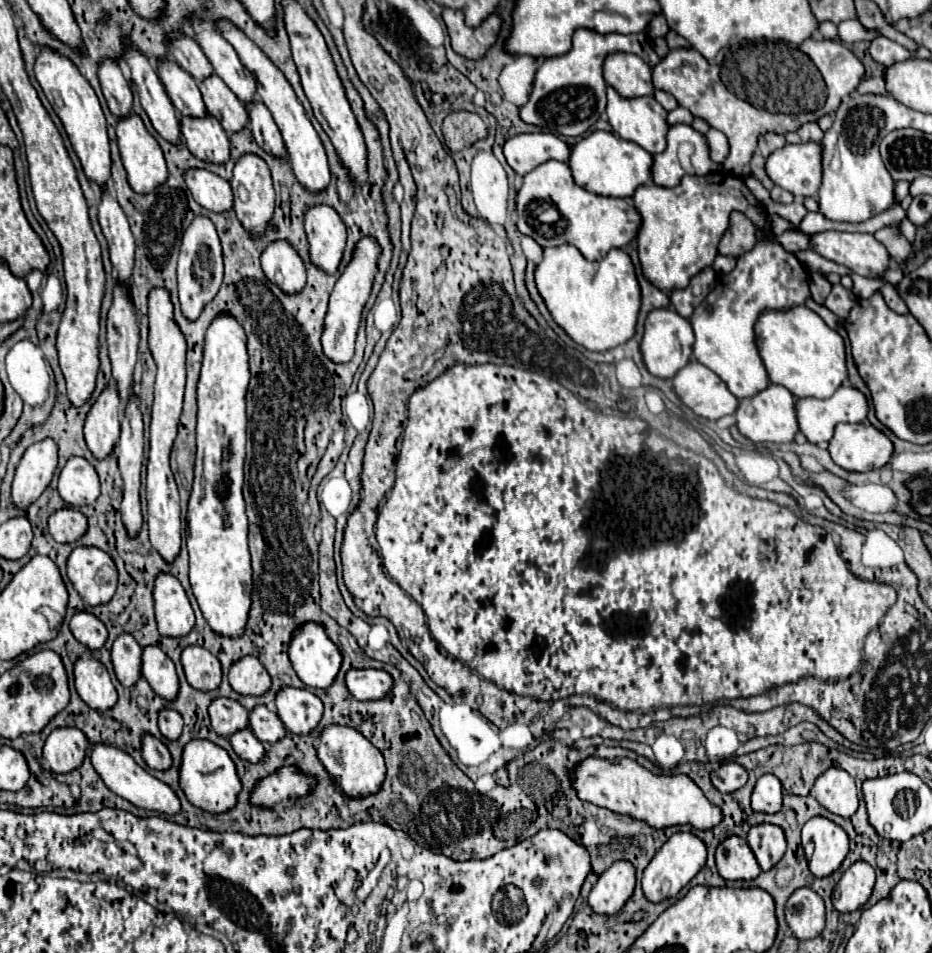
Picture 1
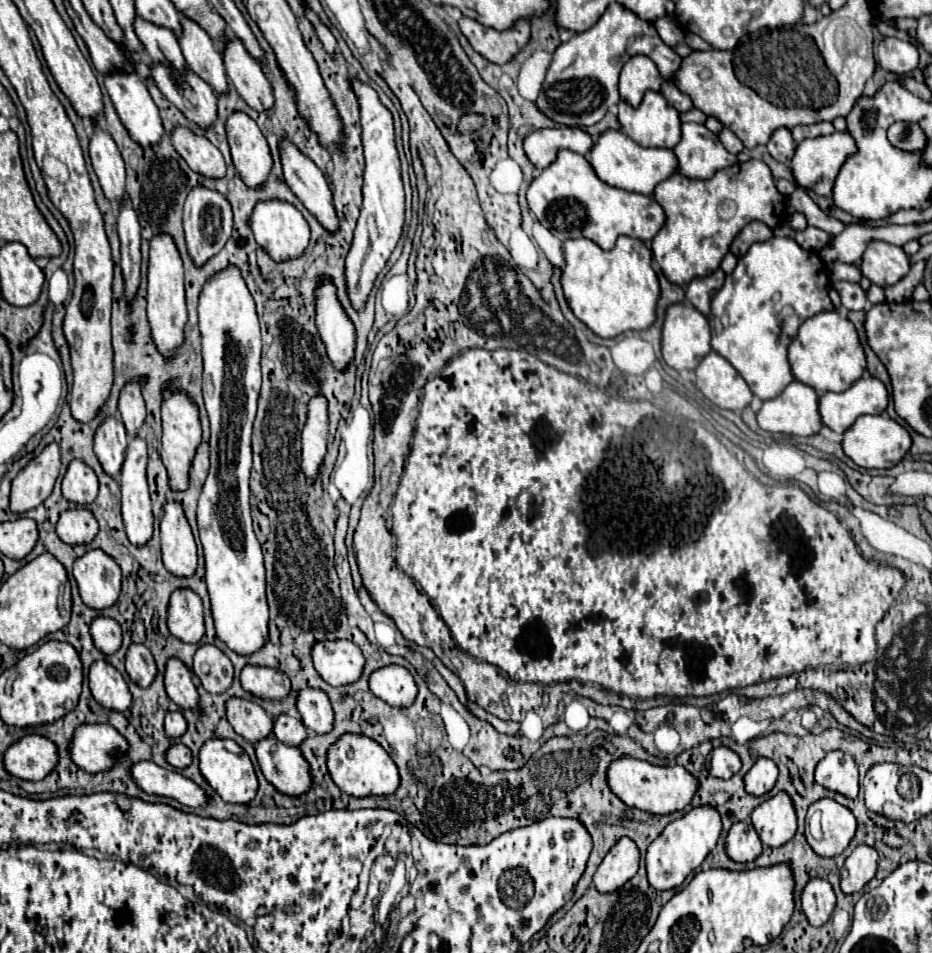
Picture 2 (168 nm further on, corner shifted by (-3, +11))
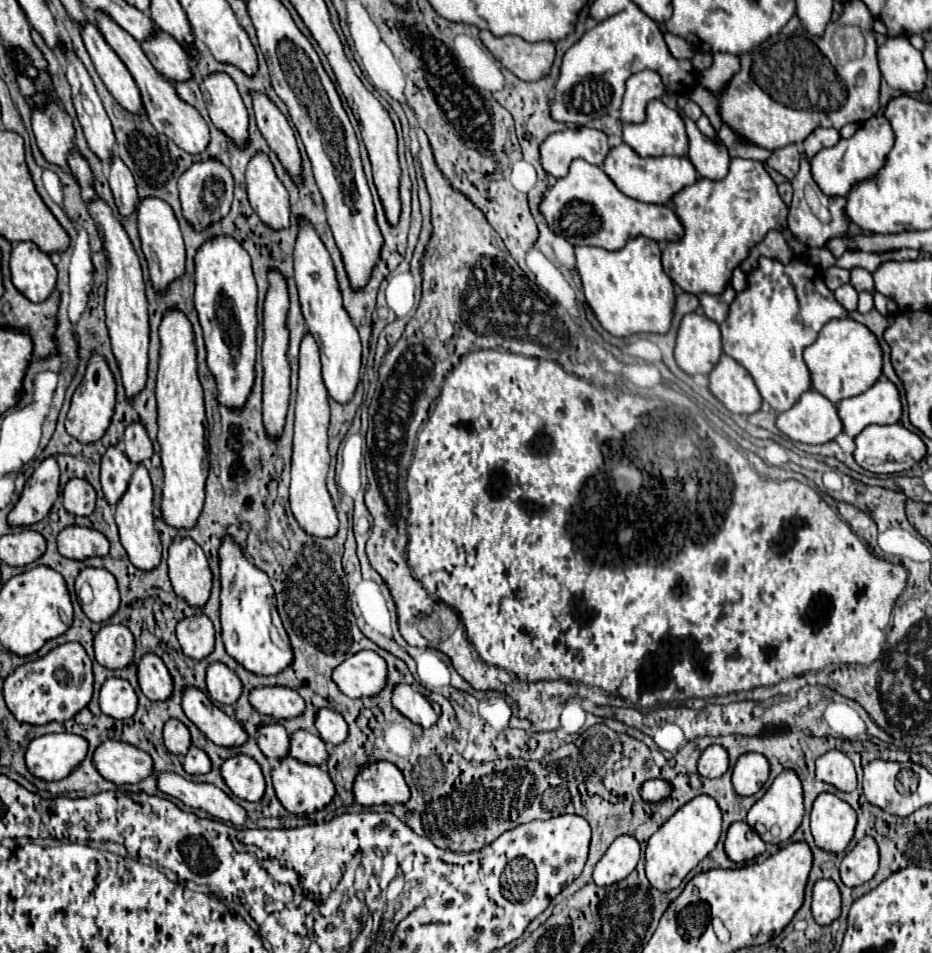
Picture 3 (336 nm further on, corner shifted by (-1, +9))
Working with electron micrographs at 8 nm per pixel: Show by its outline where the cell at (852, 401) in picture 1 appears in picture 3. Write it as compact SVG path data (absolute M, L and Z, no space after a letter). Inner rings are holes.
M885 377L865 393L843 399L837 411L845 433L851 437L857 437L867 425L893 425L903 415L899 389Z

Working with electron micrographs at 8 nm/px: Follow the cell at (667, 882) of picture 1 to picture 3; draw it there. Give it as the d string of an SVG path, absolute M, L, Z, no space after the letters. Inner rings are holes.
M697 795L677 809L649 839L645 849L647 879L655 889L675 889L717 845L721 835L721 809L709 795Z

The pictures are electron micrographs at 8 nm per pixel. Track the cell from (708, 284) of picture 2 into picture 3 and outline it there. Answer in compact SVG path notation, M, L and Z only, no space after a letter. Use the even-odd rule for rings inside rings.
M727 287L725 293L721 295L701 295L699 301L701 301L701 309L703 313L713 319L715 323L723 323L723 319L727 319L727 311L735 299L735 289L733 287Z

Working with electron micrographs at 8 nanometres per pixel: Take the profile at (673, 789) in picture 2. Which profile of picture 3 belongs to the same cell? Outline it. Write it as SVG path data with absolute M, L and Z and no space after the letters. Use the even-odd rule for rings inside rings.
M651 779L651 781L645 781L643 787L641 787L641 797L645 801L661 801L669 795L671 787L667 781L663 779Z

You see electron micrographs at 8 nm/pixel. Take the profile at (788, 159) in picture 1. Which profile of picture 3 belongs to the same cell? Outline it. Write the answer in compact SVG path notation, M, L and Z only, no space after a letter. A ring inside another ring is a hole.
M881 113L871 117L859 127L859 131L851 139L841 139L835 147L823 149L811 159L811 173L815 183L829 197L847 195L847 191L851 191L855 183L861 183L863 179L873 179L877 175L879 167L883 167L883 163L887 161L893 141L895 141L895 131L891 123Z

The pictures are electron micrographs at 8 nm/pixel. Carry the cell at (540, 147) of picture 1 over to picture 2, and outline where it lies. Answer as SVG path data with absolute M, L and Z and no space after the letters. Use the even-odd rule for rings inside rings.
M579 127L537 129L523 139L523 151L537 169L545 169L551 161L555 161L555 153L561 147L585 155L593 147L593 141Z

